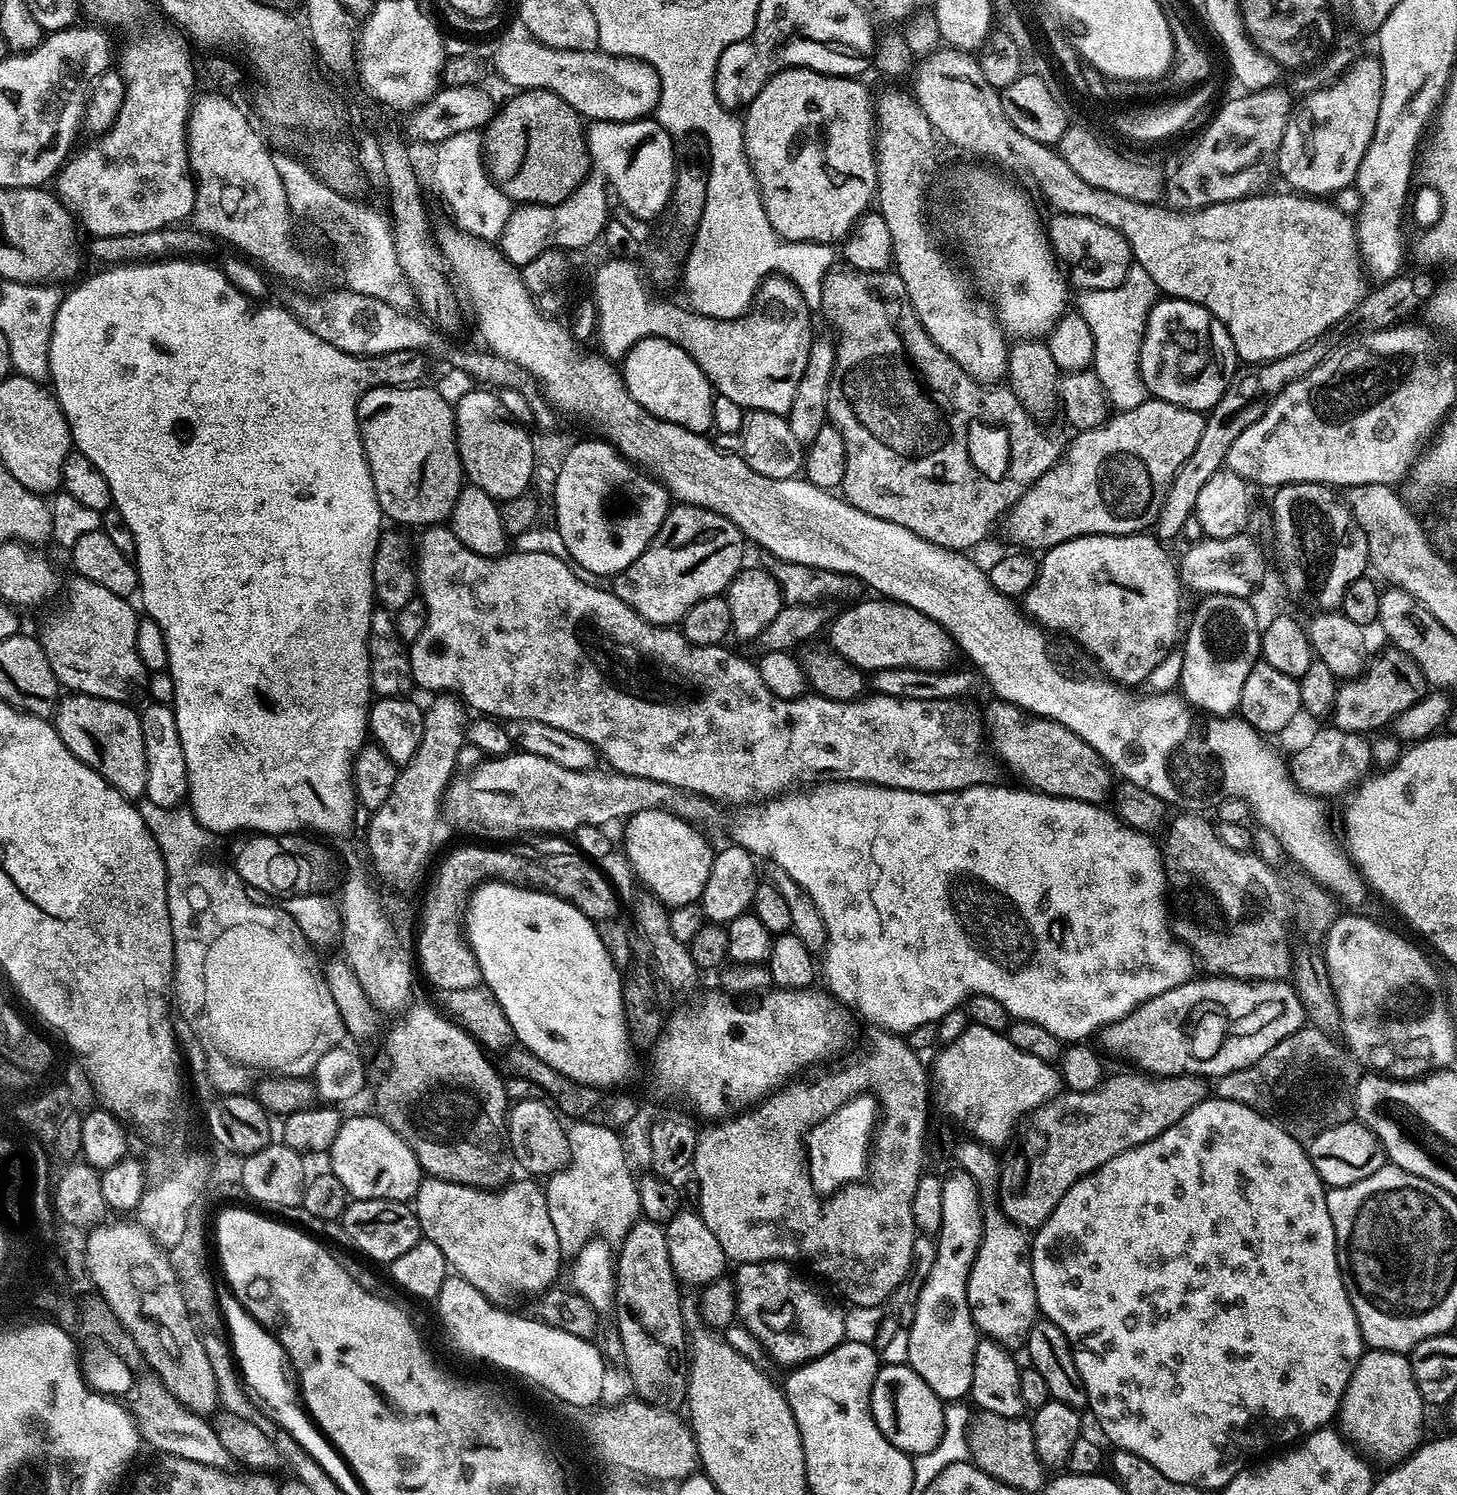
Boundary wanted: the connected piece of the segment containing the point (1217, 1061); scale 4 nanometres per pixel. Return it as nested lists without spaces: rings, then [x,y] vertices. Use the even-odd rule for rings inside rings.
[[[1211,975],[1205,980],[1190,979],[1154,998],[1144,1000],[1120,1020],[1104,1025],[1098,1036],[1104,1043],[1103,1051],[1113,1052],[1114,1055],[1129,1060],[1132,1063],[1129,1065],[1147,1070],[1154,1076],[1193,1074],[1219,1078],[1258,1062],[1258,1058],[1262,1058],[1266,1050],[1274,1050],[1274,1046],[1278,1046],[1282,1038],[1305,1027],[1302,1002],[1291,983],[1283,979],[1237,980],[1231,976]]]

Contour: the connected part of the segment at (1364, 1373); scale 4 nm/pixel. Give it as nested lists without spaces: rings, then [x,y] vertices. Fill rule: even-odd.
[[[1368,1350],[1360,1357],[1344,1391],[1338,1428],[1361,1453],[1369,1452],[1376,1460],[1399,1462],[1408,1459],[1422,1443],[1424,1411],[1426,1405],[1414,1382],[1411,1359],[1402,1352]]]

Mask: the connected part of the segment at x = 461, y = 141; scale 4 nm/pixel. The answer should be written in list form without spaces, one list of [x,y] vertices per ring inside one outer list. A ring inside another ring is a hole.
[[[463,132],[457,136],[446,138],[435,145],[436,168],[440,171],[440,190],[445,200],[452,206],[453,214],[458,218],[466,218],[465,231],[471,232],[481,239],[496,242],[500,231],[505,231],[509,223],[513,201],[500,192],[497,184],[488,178],[488,171],[482,157],[482,144],[476,132]]]

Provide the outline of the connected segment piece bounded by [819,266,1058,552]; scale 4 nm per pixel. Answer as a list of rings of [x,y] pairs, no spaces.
[[[833,266],[833,268],[824,275],[822,282],[822,298],[820,299],[819,311],[824,312],[826,319],[832,323],[832,328],[836,331],[836,338],[834,337],[835,354],[833,360],[832,377],[829,380],[828,390],[828,411],[827,419],[830,421],[831,427],[837,428],[842,434],[844,445],[846,446],[846,474],[844,475],[844,482],[842,485],[842,495],[849,504],[852,504],[858,510],[862,510],[866,514],[874,514],[874,518],[882,518],[886,522],[898,522],[898,526],[906,526],[906,530],[914,530],[914,534],[918,534],[918,538],[926,538],[926,542],[934,542],[943,548],[952,548],[955,552],[964,552],[965,550],[972,550],[975,544],[980,544],[984,540],[984,535],[987,534],[991,528],[992,523],[996,518],[1007,513],[1008,509],[1015,504],[1017,498],[1021,496],[1030,485],[1038,478],[1042,478],[1042,474],[1046,474],[1046,470],[1050,470],[1056,465],[1058,459],[1058,448],[1052,445],[1052,440],[1043,432],[1041,425],[1032,419],[1032,415],[1025,410],[1018,402],[1018,398],[1012,392],[1011,387],[1008,386],[985,386],[980,381],[975,380],[973,376],[967,376],[956,363],[950,359],[948,355],[941,350],[930,338],[930,334],[926,332],[922,326],[922,322],[918,318],[918,314],[914,310],[914,306],[910,302],[910,294],[906,294],[906,282],[902,282],[902,278],[895,270],[885,270],[883,272],[867,272],[866,270],[858,270],[857,268],[849,268],[847,266]]]

